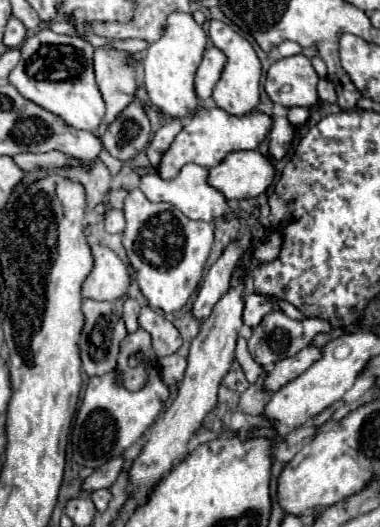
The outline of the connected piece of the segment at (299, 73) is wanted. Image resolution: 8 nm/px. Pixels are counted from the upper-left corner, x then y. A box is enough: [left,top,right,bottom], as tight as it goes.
[264,54,318,106]

